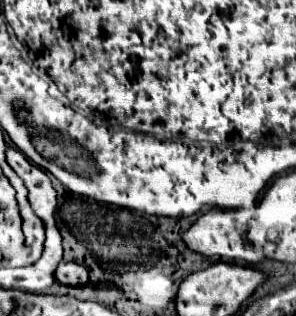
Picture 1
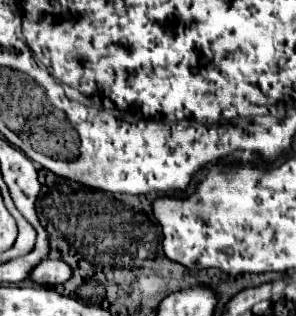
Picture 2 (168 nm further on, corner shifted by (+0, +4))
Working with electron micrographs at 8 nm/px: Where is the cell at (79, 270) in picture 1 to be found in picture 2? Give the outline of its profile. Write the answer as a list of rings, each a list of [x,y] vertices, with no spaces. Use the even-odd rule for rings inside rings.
[[[44,259],[30,271],[30,281],[34,281],[36,285],[50,287],[50,285],[60,285],[68,281],[70,275],[72,275],[72,269],[64,261]]]

